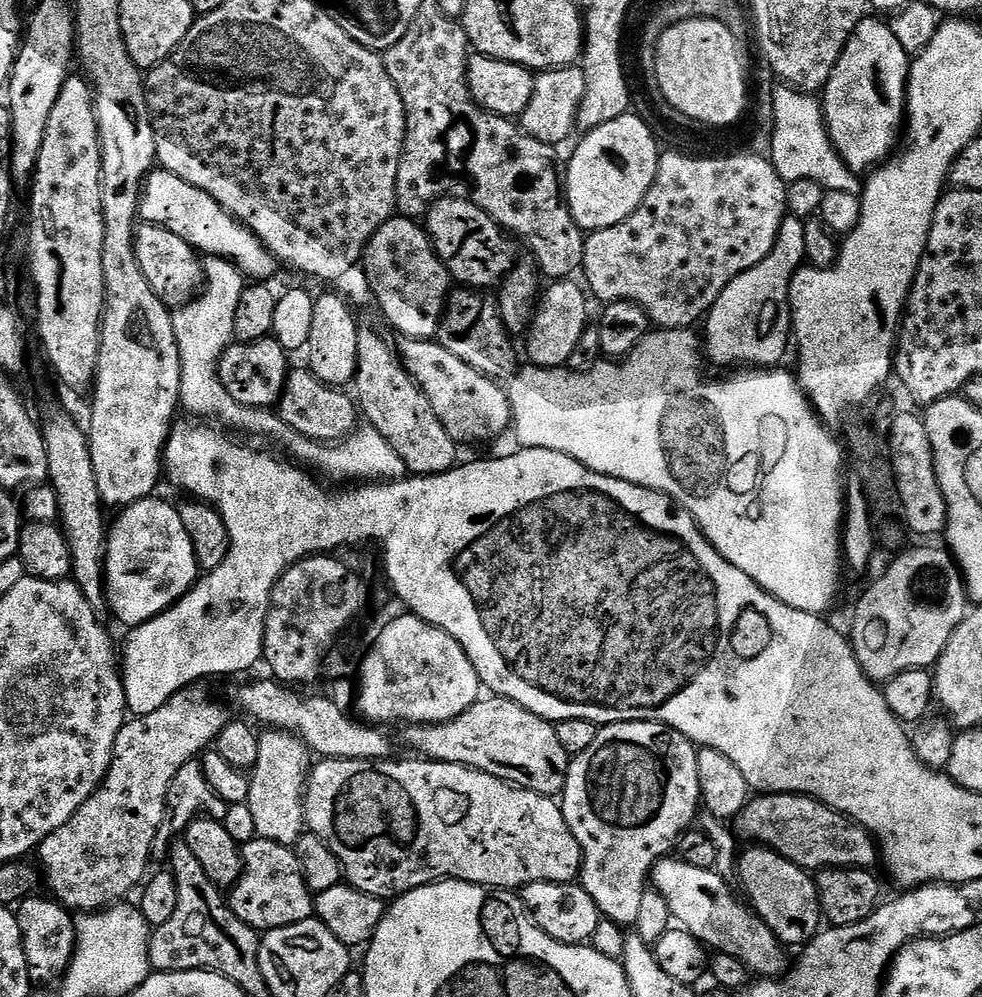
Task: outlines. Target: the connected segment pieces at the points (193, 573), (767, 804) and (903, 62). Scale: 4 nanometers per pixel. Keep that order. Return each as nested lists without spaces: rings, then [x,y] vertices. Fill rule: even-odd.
[[[156,499],[135,500],[117,515],[120,517],[113,524],[111,521],[108,532],[104,557],[106,604],[129,629],[171,608],[198,579],[194,546],[186,526],[182,526],[179,511]]]
[[[794,792],[760,794],[749,799],[734,821],[734,828],[748,842],[777,852],[805,870],[827,870],[830,868],[875,869],[878,864],[878,845],[872,833],[861,824],[855,824],[849,816],[843,816],[813,796],[802,796]]]
[[[866,18],[858,22],[854,34],[846,42],[830,78],[822,89],[822,107],[824,121],[828,126],[828,136],[836,147],[836,153],[846,162],[850,171],[857,174],[867,173],[885,163],[893,155],[906,124],[909,67],[909,52],[902,50],[902,42],[894,38],[891,27],[885,21],[883,24],[880,20]]]

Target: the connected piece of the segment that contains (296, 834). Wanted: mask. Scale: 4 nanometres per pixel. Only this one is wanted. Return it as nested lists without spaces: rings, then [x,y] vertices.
[[[264,730],[259,733],[258,762],[251,769],[247,806],[254,814],[256,835],[262,840],[276,840],[280,844],[295,845],[305,831],[304,790],[310,771],[310,753],[304,741],[291,732]]]

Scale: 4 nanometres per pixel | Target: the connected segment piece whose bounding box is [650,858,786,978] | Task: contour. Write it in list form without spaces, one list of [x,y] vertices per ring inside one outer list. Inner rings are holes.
[[[683,858],[672,859],[657,860],[650,873],[651,887],[666,898],[671,919],[713,953],[733,956],[742,962],[749,973],[760,978],[779,977],[785,971],[786,948],[763,918],[747,903],[740,904],[739,898],[732,893],[733,885],[713,869],[699,868]]]

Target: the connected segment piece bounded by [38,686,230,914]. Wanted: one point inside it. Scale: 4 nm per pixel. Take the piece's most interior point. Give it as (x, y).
(92, 861)

